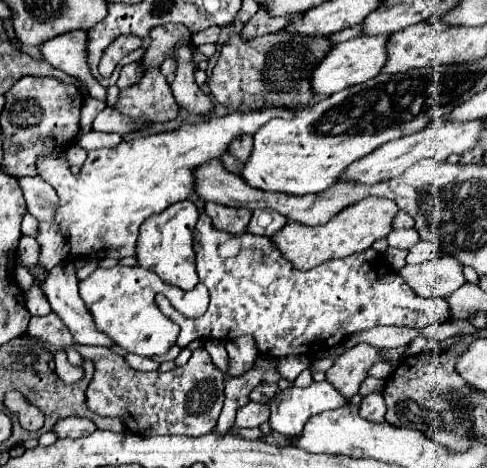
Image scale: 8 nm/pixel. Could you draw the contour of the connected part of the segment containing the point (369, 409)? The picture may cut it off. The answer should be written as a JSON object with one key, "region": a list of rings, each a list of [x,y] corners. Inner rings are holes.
{"region":[[[381,392],[365,396],[360,404],[360,416],[371,422],[385,421],[386,405]]]}

